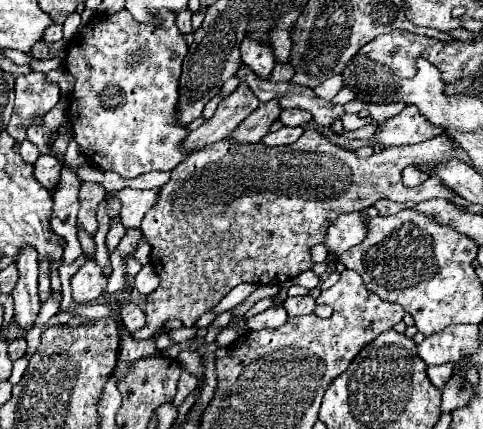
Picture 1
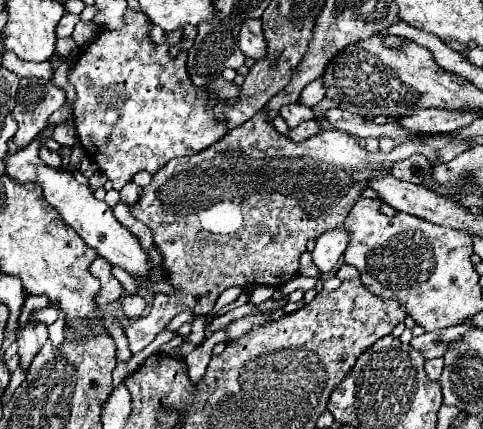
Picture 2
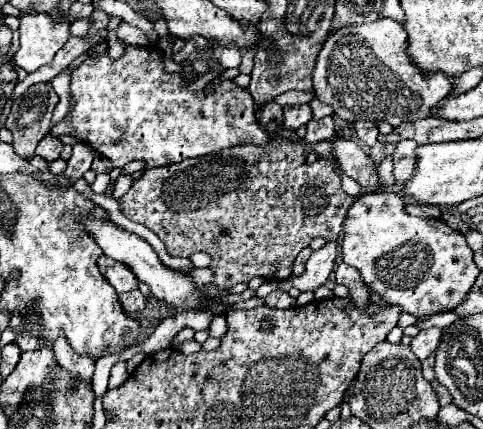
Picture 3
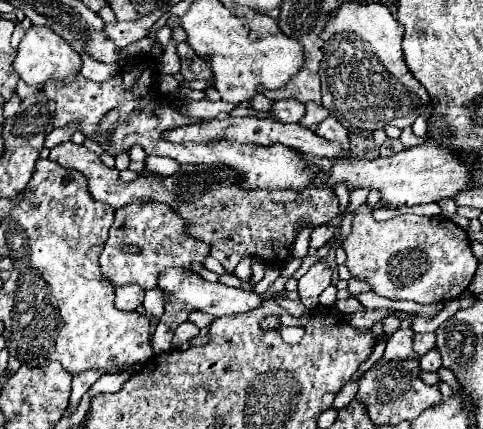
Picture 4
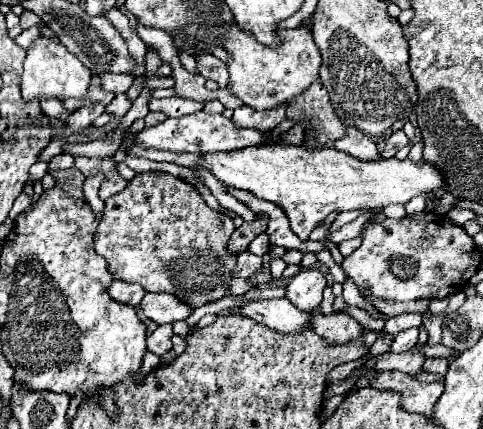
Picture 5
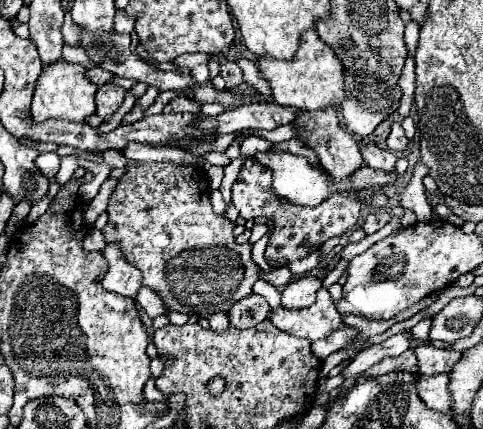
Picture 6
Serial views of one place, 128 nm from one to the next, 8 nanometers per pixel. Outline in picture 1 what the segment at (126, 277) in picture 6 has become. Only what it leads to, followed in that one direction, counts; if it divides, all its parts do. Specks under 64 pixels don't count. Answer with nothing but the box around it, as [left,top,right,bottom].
[120,302,144,332]

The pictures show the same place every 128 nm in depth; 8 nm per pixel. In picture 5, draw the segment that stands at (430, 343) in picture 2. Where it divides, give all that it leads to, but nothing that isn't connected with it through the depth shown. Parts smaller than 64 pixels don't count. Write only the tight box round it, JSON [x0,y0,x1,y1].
[392,328,418,352]

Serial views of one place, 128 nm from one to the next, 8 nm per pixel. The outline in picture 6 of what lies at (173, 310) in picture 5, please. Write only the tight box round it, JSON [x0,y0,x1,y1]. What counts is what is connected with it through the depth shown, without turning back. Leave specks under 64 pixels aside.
[134,288,168,318]

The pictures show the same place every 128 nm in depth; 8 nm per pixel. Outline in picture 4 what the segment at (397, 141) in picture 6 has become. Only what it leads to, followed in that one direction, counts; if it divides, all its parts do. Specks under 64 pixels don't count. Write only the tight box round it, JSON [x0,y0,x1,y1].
[380,138,402,156]

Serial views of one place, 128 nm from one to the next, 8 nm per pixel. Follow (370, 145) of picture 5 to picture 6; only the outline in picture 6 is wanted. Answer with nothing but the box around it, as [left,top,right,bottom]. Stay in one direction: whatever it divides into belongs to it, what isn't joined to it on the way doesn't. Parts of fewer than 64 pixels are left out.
[362,146,398,172]

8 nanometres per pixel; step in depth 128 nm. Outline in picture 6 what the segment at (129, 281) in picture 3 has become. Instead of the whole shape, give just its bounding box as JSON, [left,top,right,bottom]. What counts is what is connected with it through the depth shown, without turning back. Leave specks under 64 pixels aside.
[102,162,262,322]

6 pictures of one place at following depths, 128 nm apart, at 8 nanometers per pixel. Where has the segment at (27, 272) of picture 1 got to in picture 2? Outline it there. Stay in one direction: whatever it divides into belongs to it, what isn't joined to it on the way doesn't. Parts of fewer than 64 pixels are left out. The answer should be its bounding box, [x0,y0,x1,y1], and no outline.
[18,316,48,370]

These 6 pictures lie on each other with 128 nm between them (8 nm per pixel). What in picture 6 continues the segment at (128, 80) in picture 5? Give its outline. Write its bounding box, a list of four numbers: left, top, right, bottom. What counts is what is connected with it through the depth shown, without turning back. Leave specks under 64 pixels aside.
[86,67,114,88]

